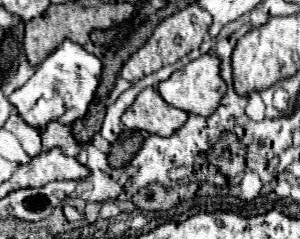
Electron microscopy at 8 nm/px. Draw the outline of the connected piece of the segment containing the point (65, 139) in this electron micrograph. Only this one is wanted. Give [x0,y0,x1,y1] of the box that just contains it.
[42,123,82,157]

